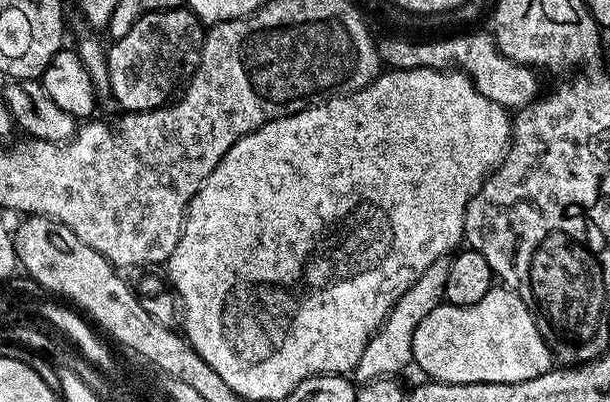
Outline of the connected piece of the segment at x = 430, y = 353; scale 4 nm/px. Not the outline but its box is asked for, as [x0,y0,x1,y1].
[411,285,553,383]

